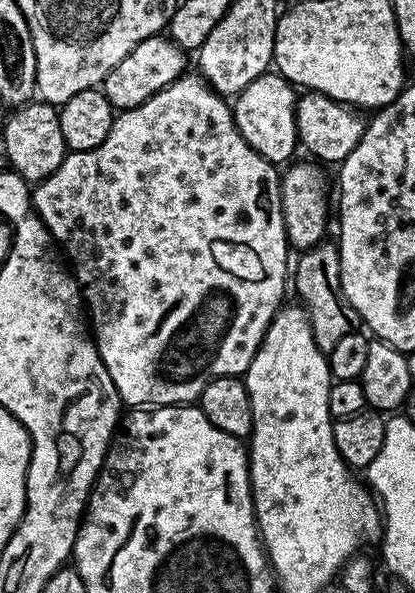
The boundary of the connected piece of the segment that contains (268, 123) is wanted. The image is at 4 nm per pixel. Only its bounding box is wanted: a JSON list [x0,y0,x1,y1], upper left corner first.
[232,72,300,168]

